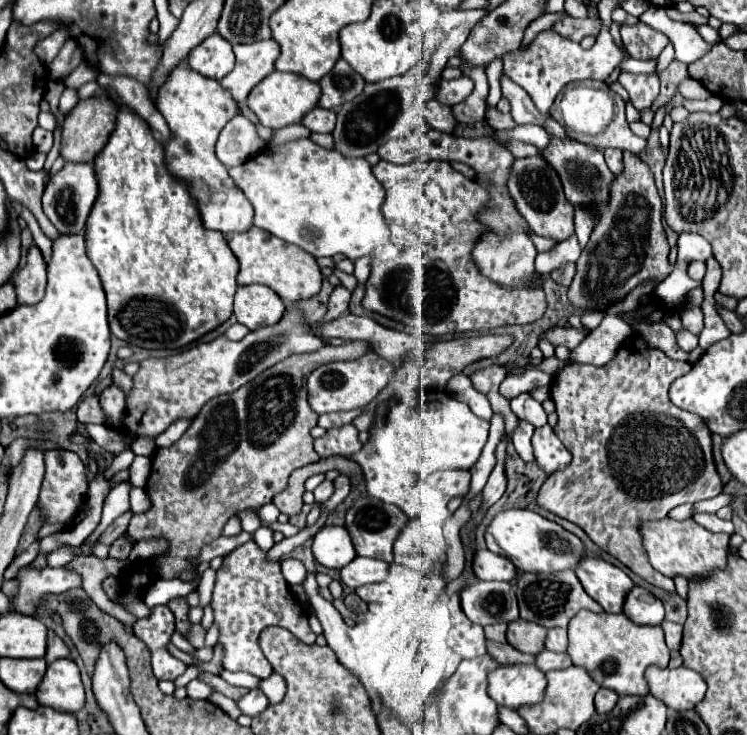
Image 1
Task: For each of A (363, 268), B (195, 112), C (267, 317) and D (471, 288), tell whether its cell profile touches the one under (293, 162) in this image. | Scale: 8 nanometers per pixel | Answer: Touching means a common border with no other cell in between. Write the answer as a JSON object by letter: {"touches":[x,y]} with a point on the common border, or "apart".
{"A":{"touches":[362,256]},"B":{"touches":[243,193]},"C":"apart","D":{"touches":[384,197]}}

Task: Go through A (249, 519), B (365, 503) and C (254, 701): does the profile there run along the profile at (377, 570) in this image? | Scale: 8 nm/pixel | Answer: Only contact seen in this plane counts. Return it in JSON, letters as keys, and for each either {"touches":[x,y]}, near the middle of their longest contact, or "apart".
{"A":"apart","B":{"touches":[374,558]},"C":"apart"}

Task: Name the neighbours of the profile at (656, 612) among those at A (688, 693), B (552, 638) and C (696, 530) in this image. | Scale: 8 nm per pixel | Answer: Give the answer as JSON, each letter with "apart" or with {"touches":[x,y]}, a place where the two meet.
{"A":"apart","B":"apart","C":"apart"}

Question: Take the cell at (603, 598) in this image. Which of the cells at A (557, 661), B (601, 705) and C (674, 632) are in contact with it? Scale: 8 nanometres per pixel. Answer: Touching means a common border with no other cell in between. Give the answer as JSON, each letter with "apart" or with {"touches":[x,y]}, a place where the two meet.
{"A":"apart","B":"apart","C":"apart"}

